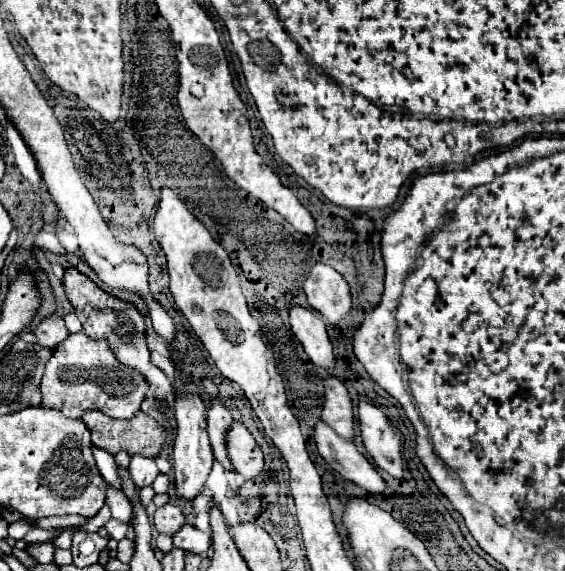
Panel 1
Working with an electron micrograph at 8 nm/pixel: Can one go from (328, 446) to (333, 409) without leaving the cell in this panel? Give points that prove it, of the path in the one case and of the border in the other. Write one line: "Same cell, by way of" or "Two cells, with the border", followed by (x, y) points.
Two cells, with the border (319, 419), (323, 420), (327, 425), (329, 425), (329, 427), (333, 429), (333, 431), (337, 433), (339, 437), (344, 437), (347, 441), (353, 442)

